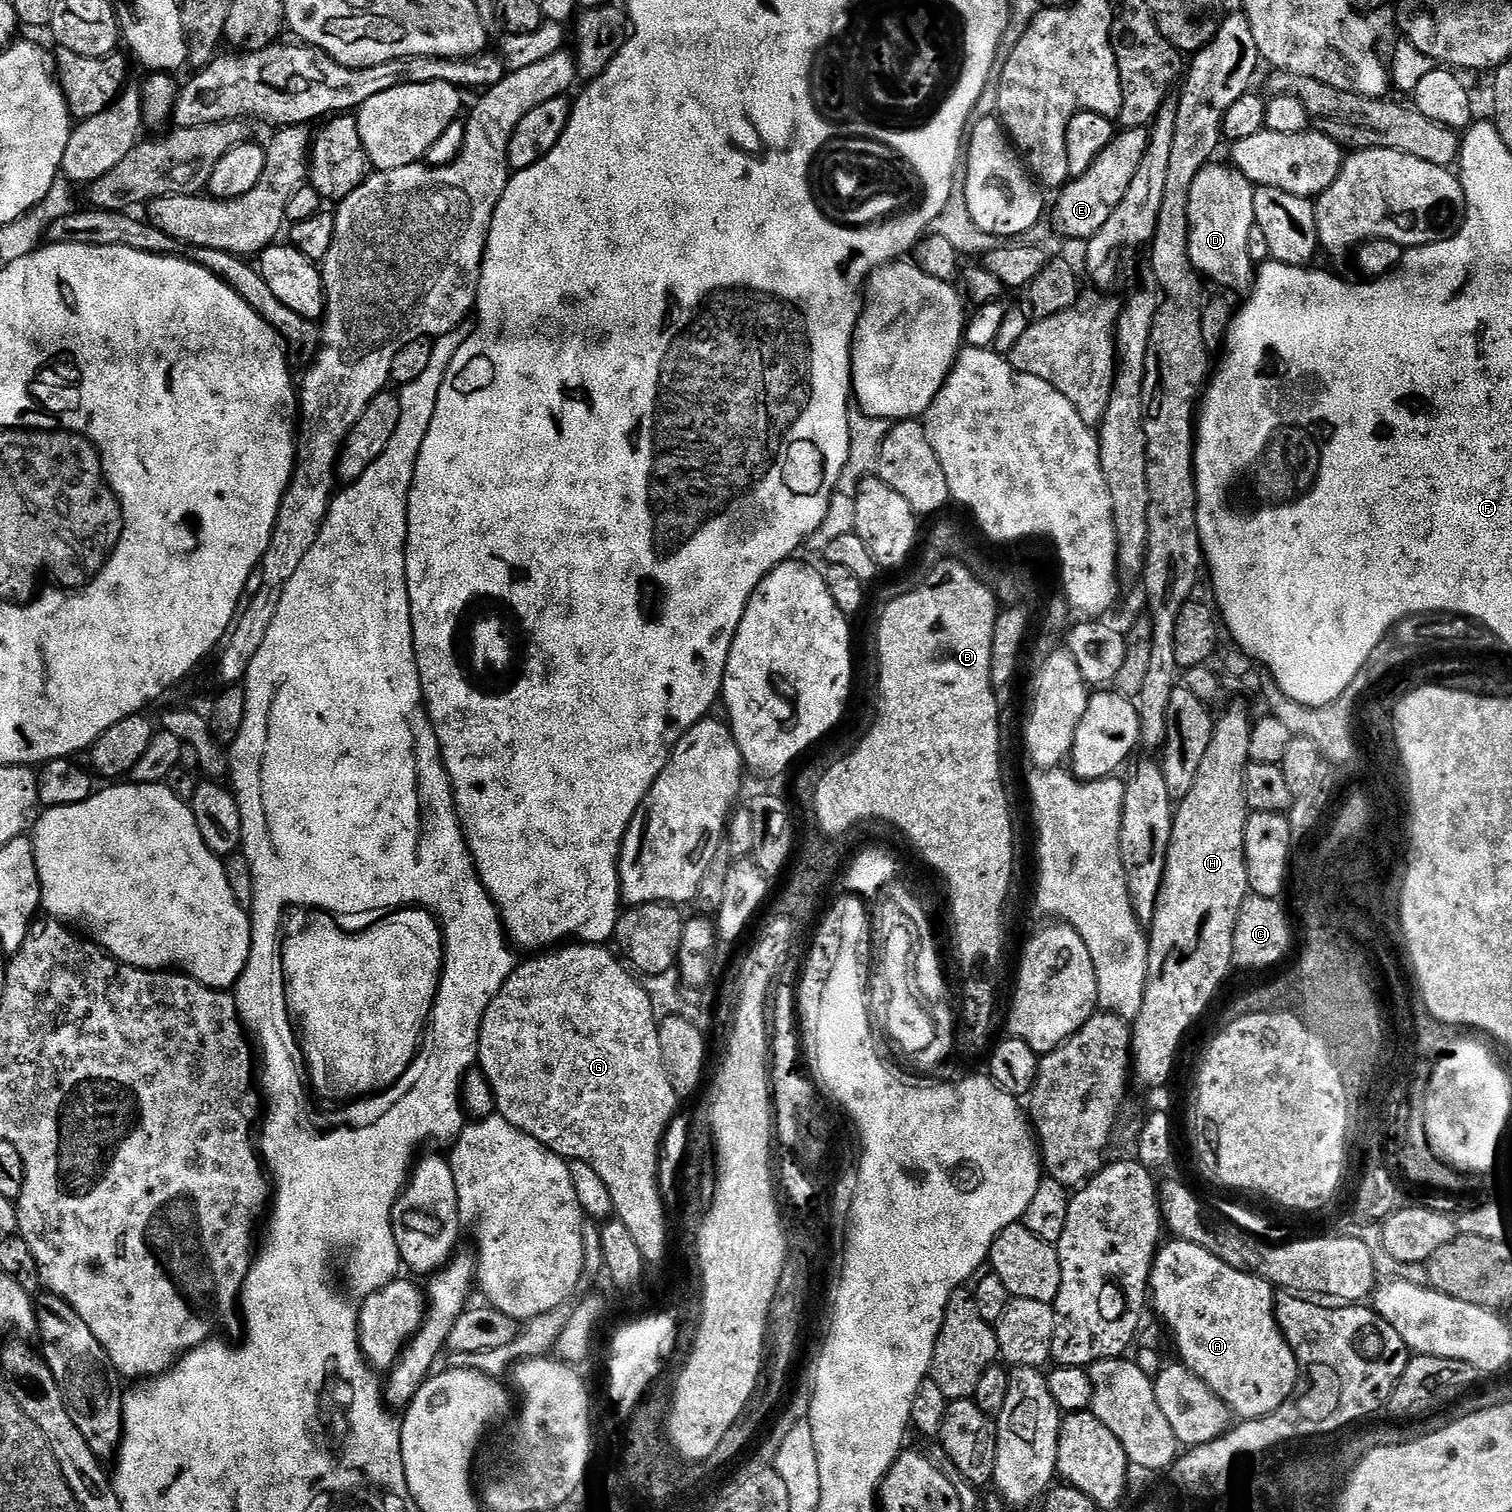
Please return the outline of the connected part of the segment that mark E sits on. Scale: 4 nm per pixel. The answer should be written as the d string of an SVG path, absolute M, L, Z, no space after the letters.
M1147 127L1126 128L1117 131L1116 137L1094 158L1094 164L1081 176L1069 179L1063 188L1055 193L1056 205L1051 205L1052 228L1060 236L1065 236L1068 240L1081 240L1087 242L1091 240L1102 226L1106 226L1106 218L1114 214L1118 202L1130 190L1130 182L1138 170L1138 162L1142 160L1148 145Z

